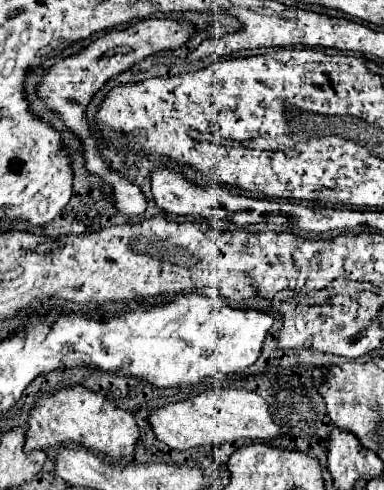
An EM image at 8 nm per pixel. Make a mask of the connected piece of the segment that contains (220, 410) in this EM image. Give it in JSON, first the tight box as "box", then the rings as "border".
{"box":[149,390,281,450],"border":[[[209,390],[191,400],[167,404],[149,416],[155,436],[173,450],[189,450],[197,446],[215,446],[235,440],[271,442],[281,438],[281,428],[273,422],[267,402],[247,390]]]}

